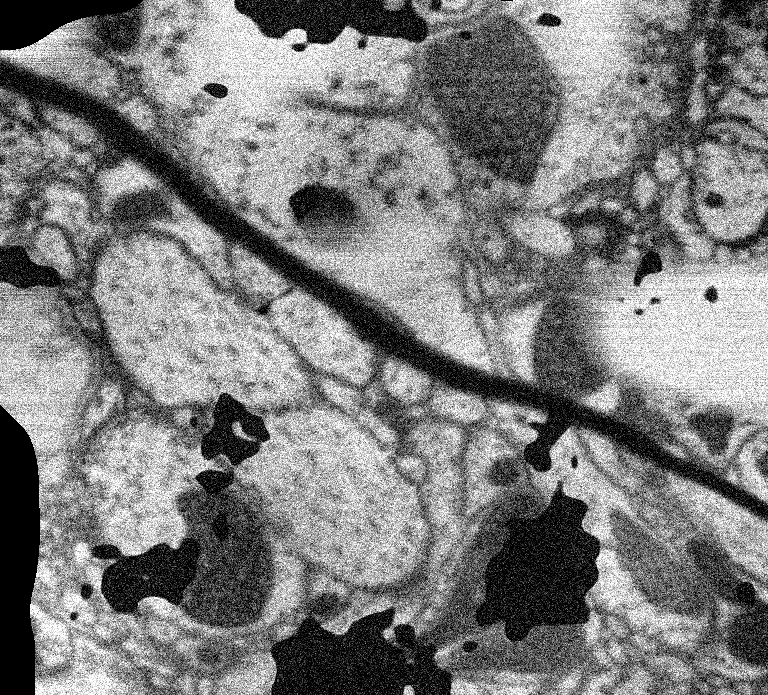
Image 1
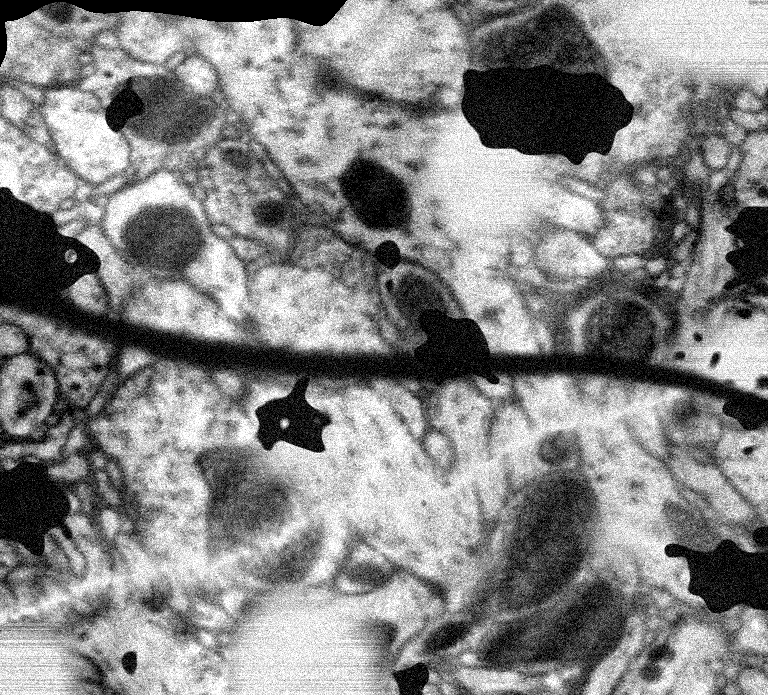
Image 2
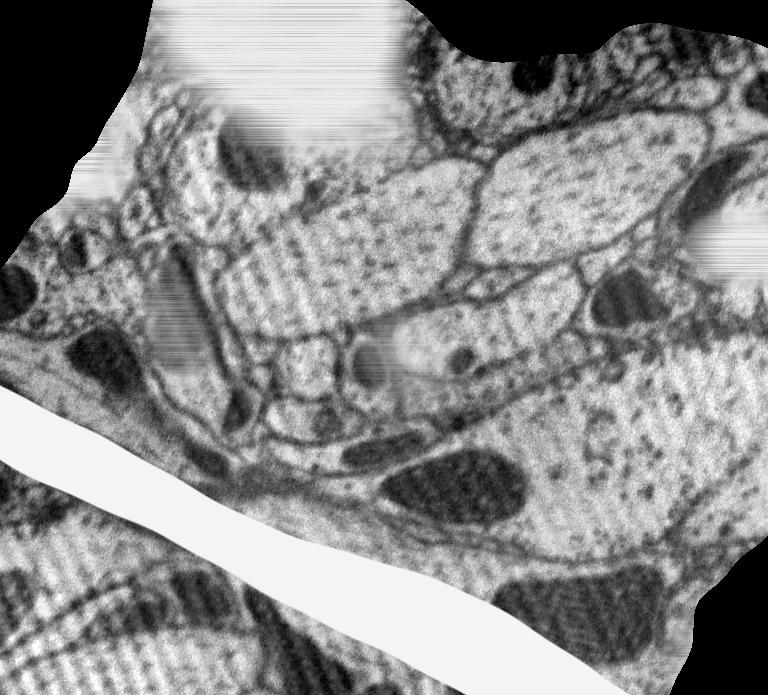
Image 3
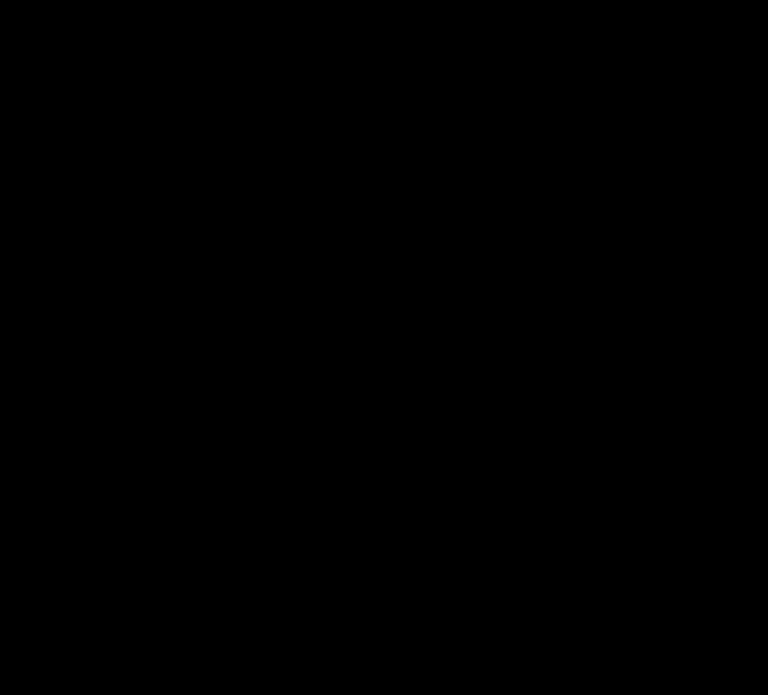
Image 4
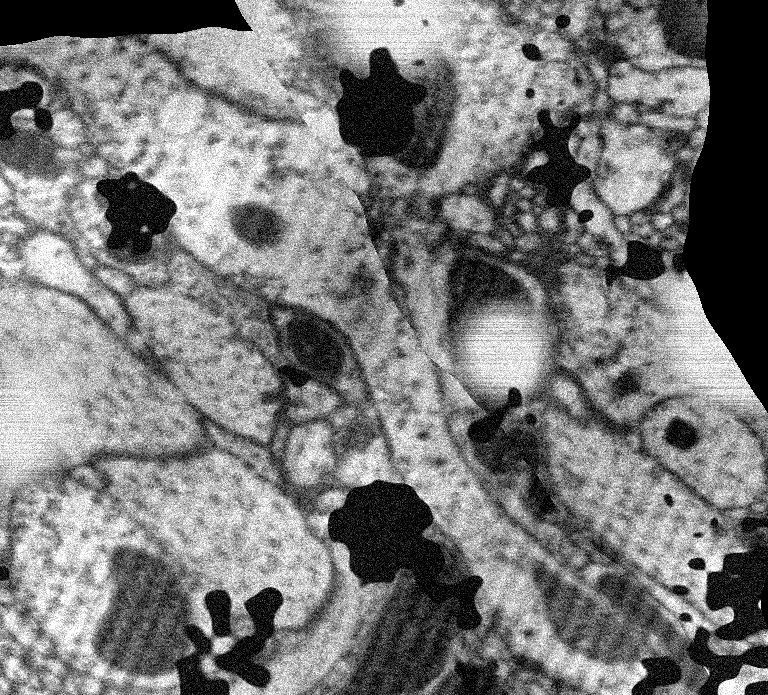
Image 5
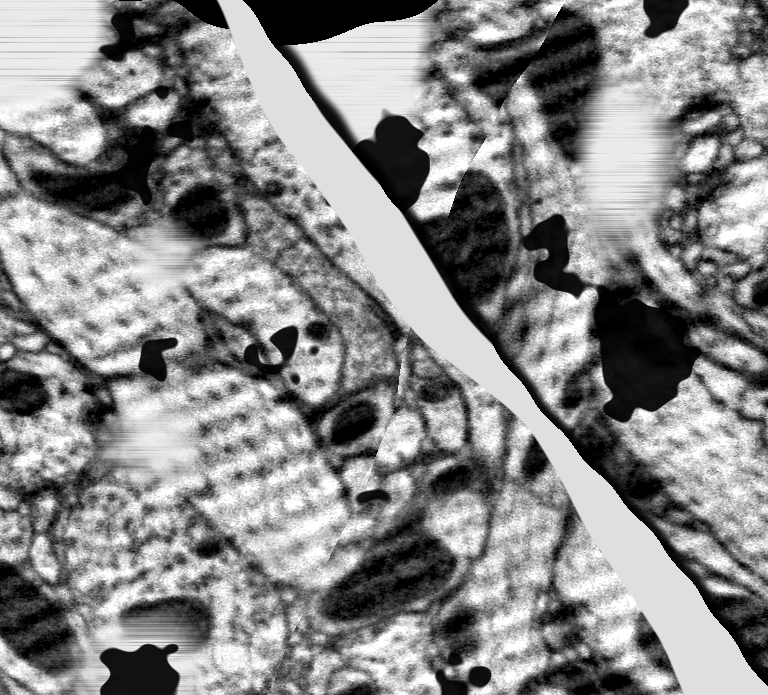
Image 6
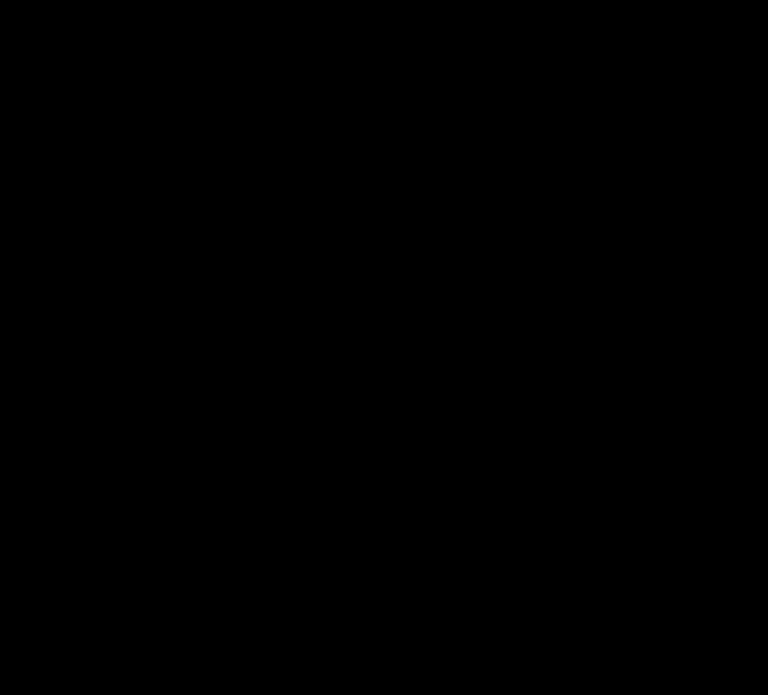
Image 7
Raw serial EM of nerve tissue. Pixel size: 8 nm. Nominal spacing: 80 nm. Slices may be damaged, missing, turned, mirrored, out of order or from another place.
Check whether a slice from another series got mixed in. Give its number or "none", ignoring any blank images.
none

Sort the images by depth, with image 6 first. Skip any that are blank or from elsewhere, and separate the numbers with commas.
6, 3, 5, 1, 2

